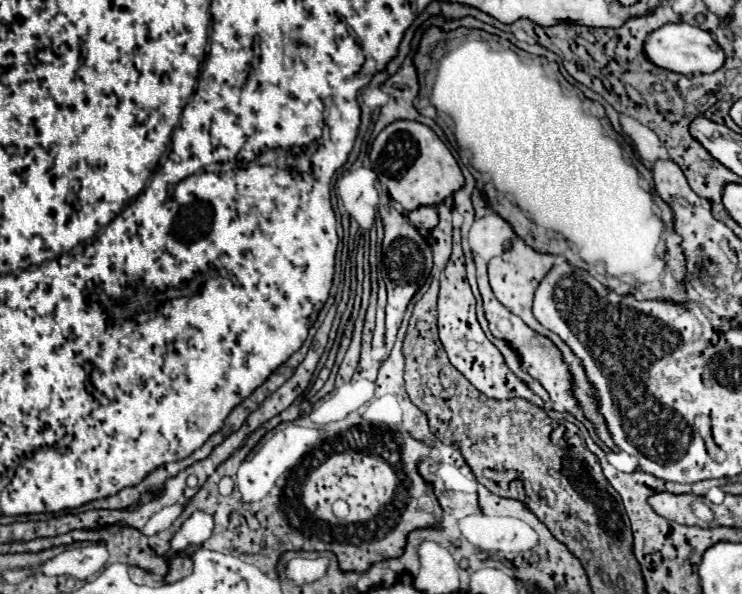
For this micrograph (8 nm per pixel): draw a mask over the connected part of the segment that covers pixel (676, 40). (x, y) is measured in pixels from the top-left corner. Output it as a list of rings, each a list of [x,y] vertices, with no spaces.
[[[668,23],[668,25],[652,31],[650,37],[646,39],[644,51],[654,65],[668,69],[668,71],[684,73],[684,75],[714,73],[716,69],[720,69],[720,65],[724,65],[724,51],[716,43],[712,33],[708,33],[700,27],[688,25],[688,23]]]

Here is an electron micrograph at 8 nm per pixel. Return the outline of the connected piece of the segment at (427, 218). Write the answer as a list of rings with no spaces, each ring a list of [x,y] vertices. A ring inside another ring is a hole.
[[[424,205],[420,209],[414,209],[408,213],[408,217],[418,229],[426,229],[426,231],[434,229],[438,223],[438,213],[436,213],[434,205]]]

